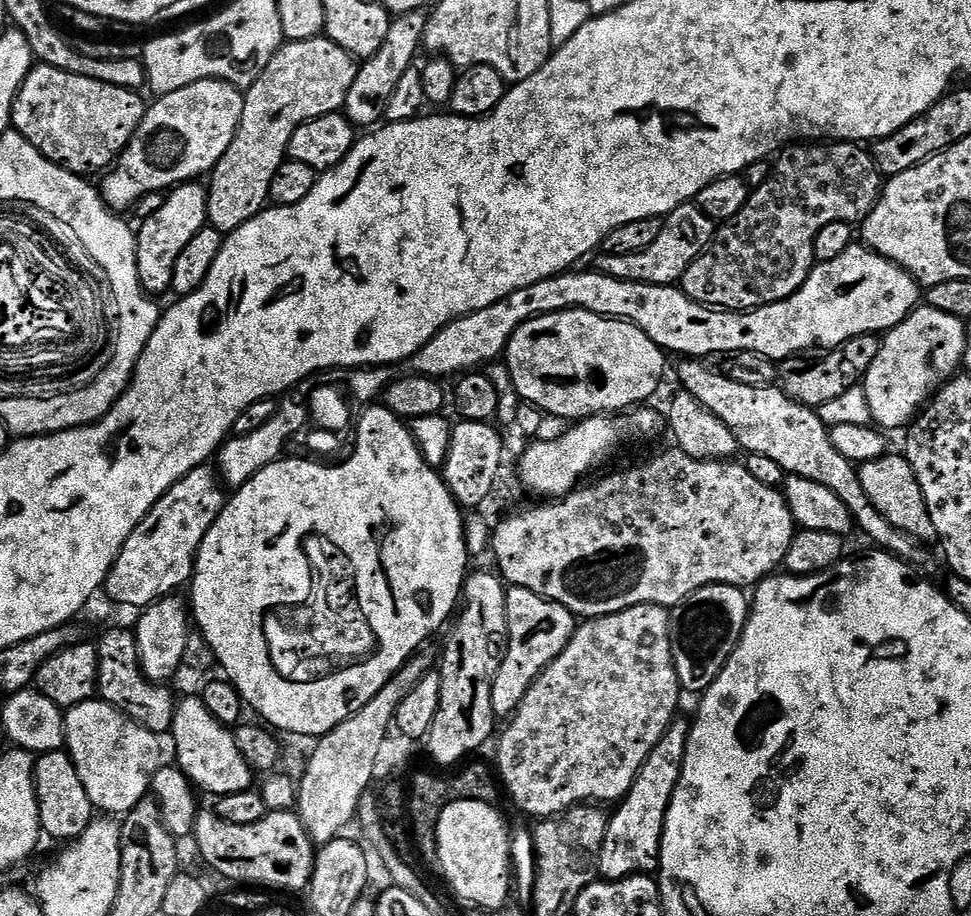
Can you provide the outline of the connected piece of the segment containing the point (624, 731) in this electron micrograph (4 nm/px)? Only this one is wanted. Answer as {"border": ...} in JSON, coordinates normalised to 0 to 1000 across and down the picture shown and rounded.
{"border":[[[658,659],[627,672],[612,672],[602,676],[587,697],[583,710],[579,710],[579,714],[575,714],[575,718],[571,718],[571,723],[566,723],[566,727],[560,729],[556,739],[546,749],[546,753],[542,753],[538,766],[531,773],[531,778],[522,787],[523,796],[519,800],[517,800],[518,798],[514,800],[514,803],[516,802],[515,813],[511,817],[511,830],[515,833],[516,848],[514,847],[514,850],[517,853],[518,864],[522,868],[523,865],[527,868],[528,876],[542,890],[552,891],[551,893],[567,893],[577,891],[580,886],[585,886],[594,880],[605,879],[607,876],[617,876],[622,880],[630,877],[633,879],[646,869],[648,862],[653,858],[665,828],[669,828],[669,823],[682,810],[686,797],[698,782],[696,772],[700,769],[702,752],[698,736],[692,726],[691,682],[689,665],[681,664],[678,659]]]}

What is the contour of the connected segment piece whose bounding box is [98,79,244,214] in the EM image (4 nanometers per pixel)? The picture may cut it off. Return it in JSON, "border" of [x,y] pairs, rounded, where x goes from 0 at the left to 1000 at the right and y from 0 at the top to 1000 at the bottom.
{"border":[[[205,87],[158,110],[158,114],[156,110],[151,115],[148,129],[138,151],[132,156],[132,163],[124,167],[124,174],[106,193],[108,197],[101,201],[111,226],[124,234],[131,233],[131,227],[139,228],[143,219],[157,210],[168,211],[203,194],[213,193],[229,172],[229,168],[237,164],[237,155],[241,155],[241,146],[245,142],[251,119],[251,100],[231,87]]]}

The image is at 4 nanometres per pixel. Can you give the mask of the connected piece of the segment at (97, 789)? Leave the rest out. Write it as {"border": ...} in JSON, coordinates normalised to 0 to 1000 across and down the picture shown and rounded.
{"border":[[[96,762],[66,777],[66,811],[93,867],[96,883],[107,889],[131,889],[153,868],[165,830],[166,805],[138,788],[108,764]]]}

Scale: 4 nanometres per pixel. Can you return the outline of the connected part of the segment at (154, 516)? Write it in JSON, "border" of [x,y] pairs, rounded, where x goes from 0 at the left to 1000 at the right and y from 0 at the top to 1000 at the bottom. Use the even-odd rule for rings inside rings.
{"border":[[[217,505],[206,507],[200,513],[196,513],[196,517],[188,520],[179,531],[175,531],[175,535],[171,535],[171,539],[167,539],[163,548],[159,548],[154,561],[150,561],[150,566],[146,566],[146,570],[138,574],[138,583],[130,587],[117,618],[111,623],[111,630],[107,632],[106,643],[111,646],[117,659],[119,662],[129,659],[132,664],[147,666],[167,654],[168,651],[184,647],[186,645],[184,642],[188,638],[191,641],[197,634],[198,624],[202,621],[202,606],[208,596],[208,587],[212,587],[225,561],[229,561],[232,549],[233,529],[226,514]]]}

